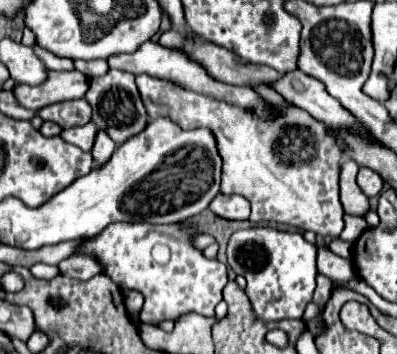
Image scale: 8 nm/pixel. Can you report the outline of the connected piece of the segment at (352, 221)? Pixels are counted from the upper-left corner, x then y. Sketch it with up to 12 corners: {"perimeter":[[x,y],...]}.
{"perimeter":[[344,216],[342,240],[356,240],[368,228],[360,216]]}

